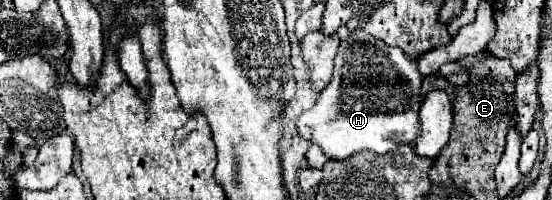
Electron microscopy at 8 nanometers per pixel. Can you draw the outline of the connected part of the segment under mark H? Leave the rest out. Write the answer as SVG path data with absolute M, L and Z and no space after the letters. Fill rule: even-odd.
M356 28L348 32L348 36L340 42L330 84L322 90L318 102L298 118L300 136L310 142L316 142L332 160L344 160L360 150L386 154L396 150L402 142L412 146L420 128L420 84L422 76L418 74L416 60L408 60L400 48L390 48L382 40L368 36L364 28Z

